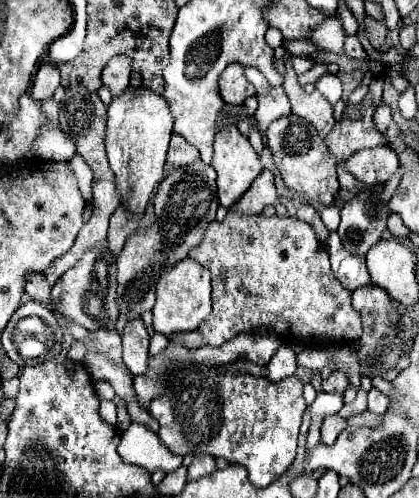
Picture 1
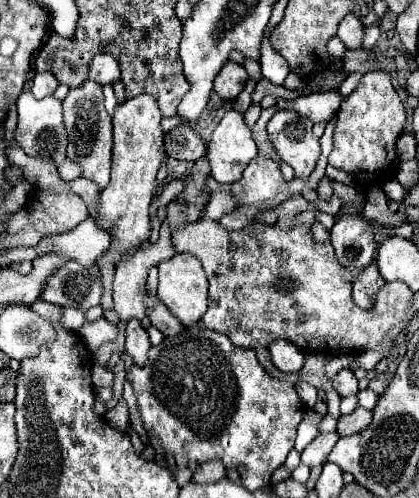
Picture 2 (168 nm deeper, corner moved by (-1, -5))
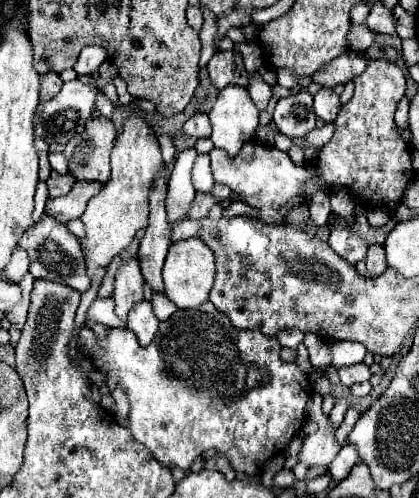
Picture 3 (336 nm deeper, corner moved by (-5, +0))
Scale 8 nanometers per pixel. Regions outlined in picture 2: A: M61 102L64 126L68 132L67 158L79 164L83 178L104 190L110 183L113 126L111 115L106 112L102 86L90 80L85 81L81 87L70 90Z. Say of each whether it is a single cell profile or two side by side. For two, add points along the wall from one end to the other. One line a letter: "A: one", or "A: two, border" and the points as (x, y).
A: one

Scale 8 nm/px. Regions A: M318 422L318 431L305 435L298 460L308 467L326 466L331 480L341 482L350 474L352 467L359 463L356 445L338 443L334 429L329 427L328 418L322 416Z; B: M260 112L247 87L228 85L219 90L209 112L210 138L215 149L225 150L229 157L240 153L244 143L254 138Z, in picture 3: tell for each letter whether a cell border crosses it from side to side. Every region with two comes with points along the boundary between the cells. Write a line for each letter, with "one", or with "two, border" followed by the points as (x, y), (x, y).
A: two, border (342, 445), (329, 464), (329, 467)
B: one

